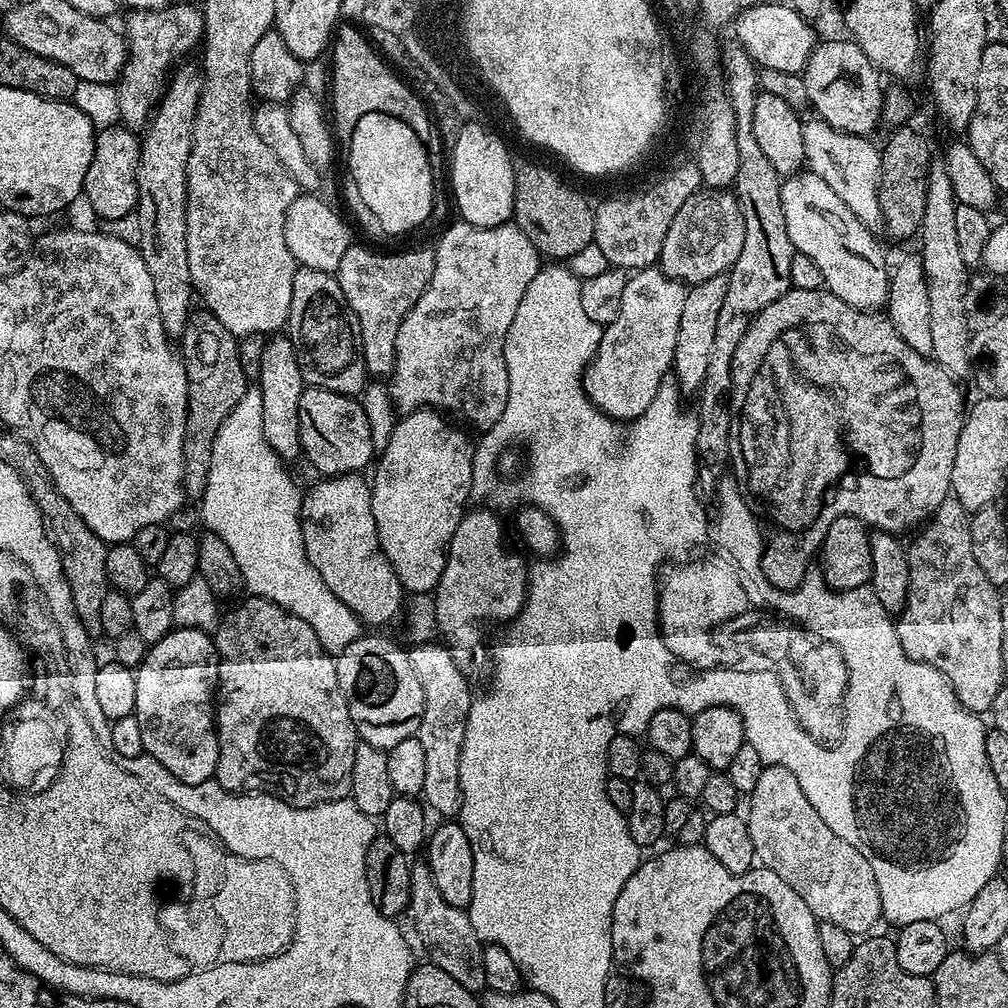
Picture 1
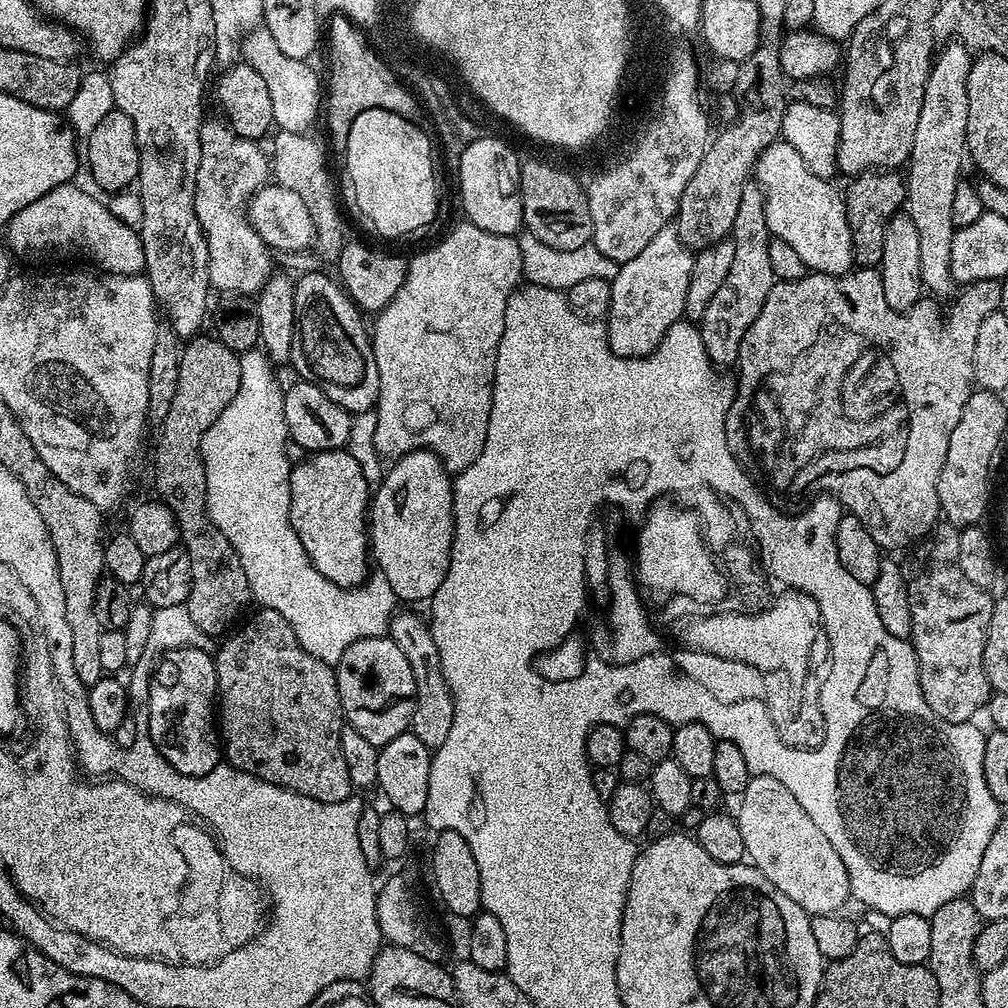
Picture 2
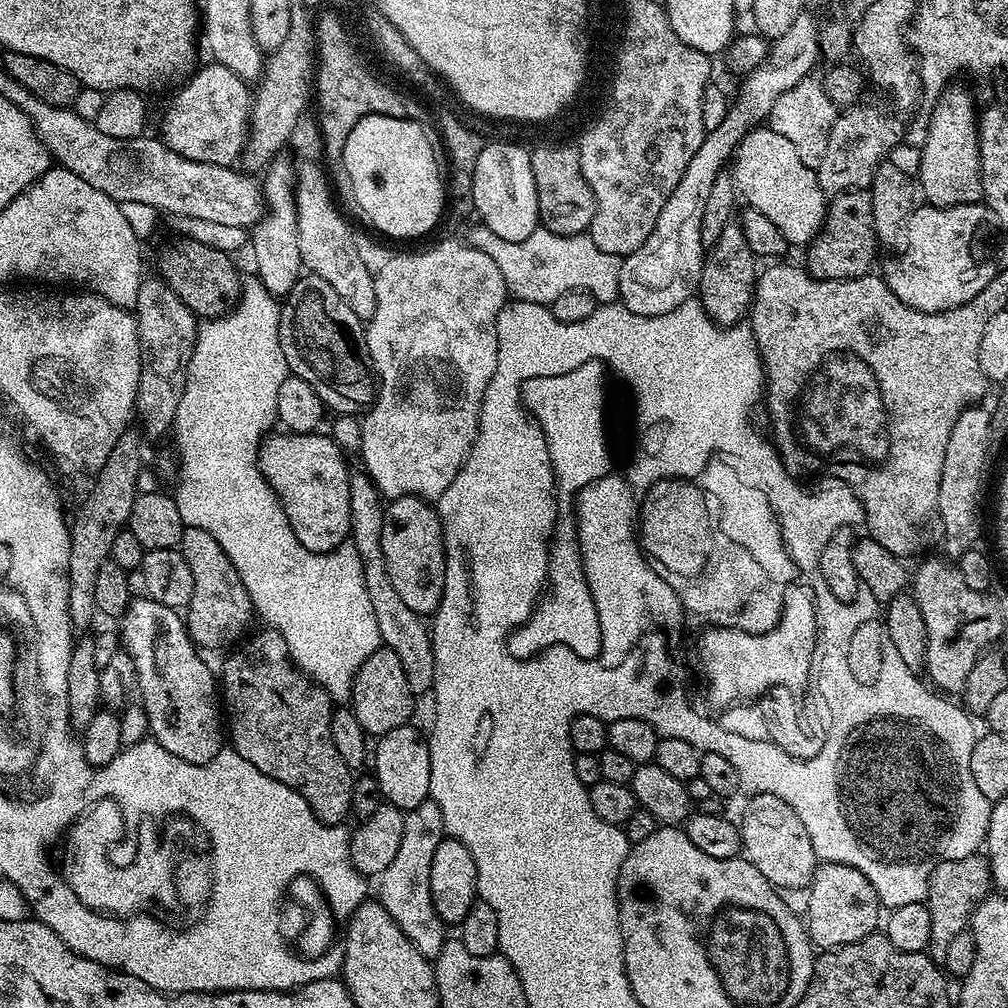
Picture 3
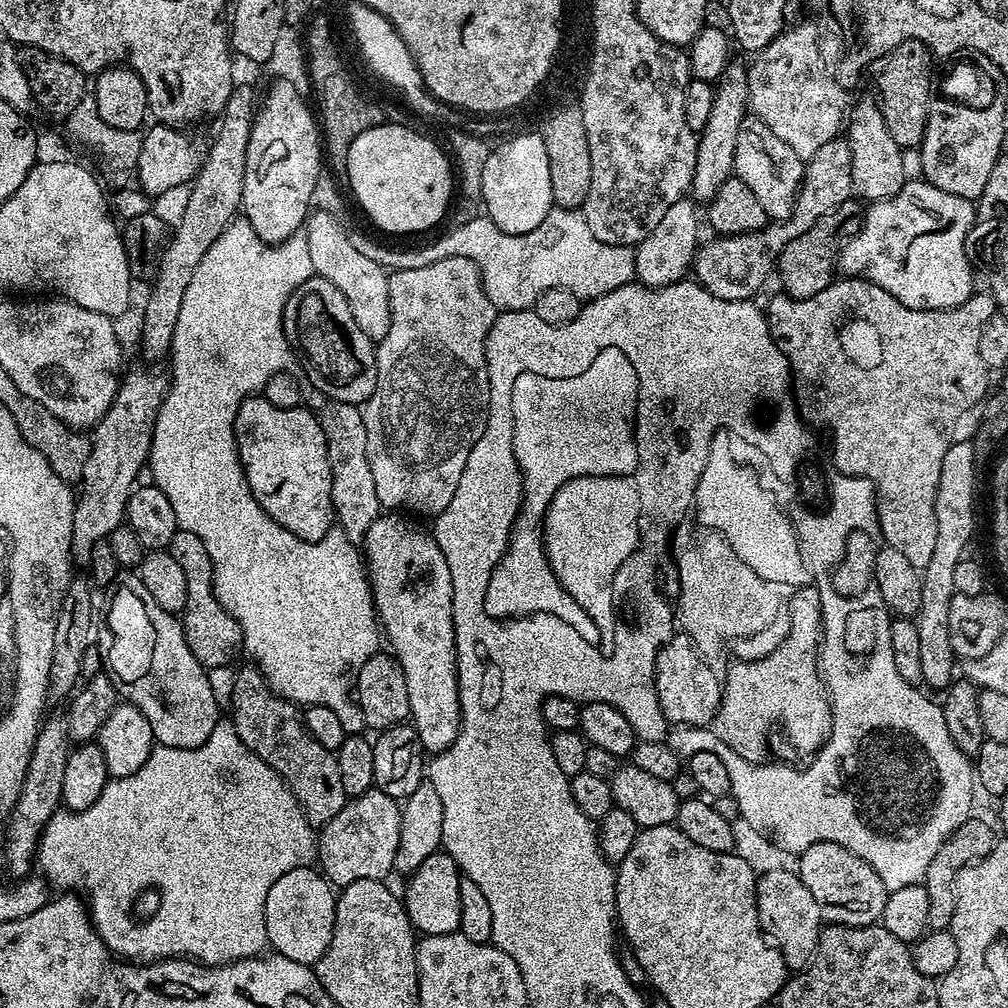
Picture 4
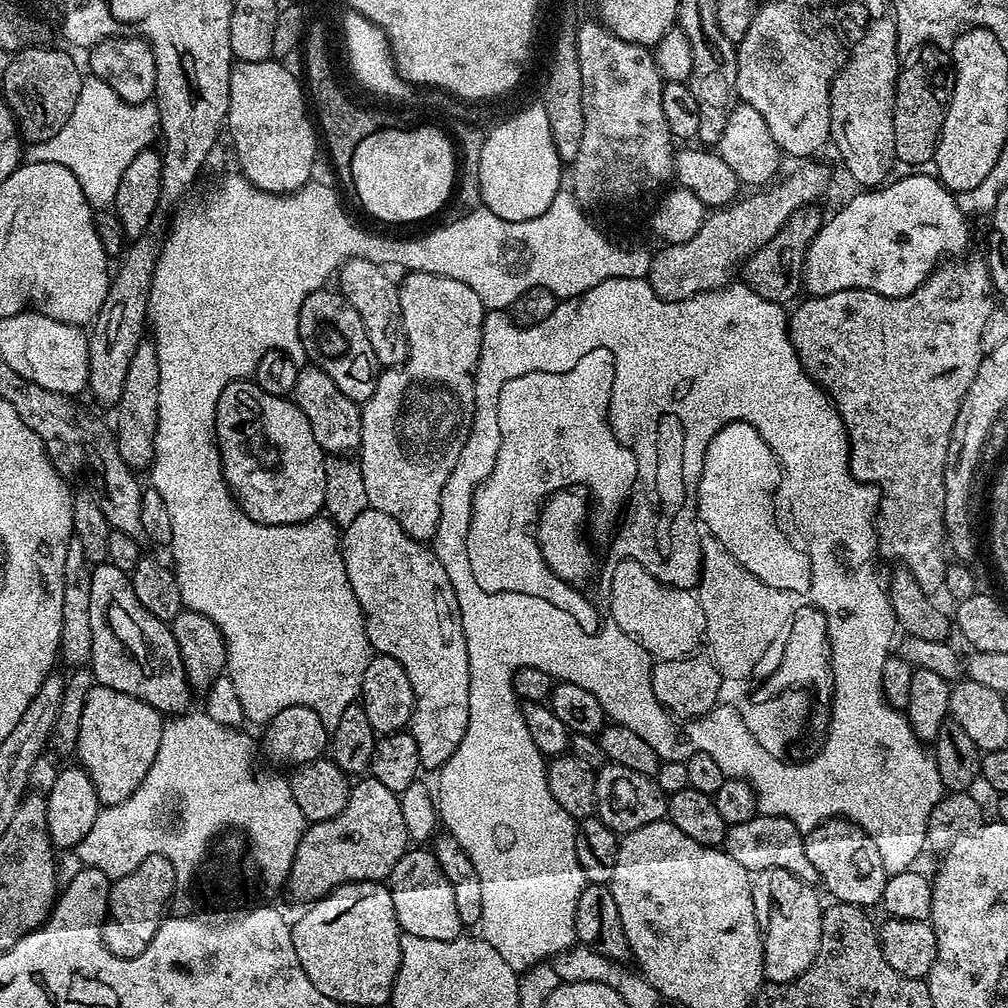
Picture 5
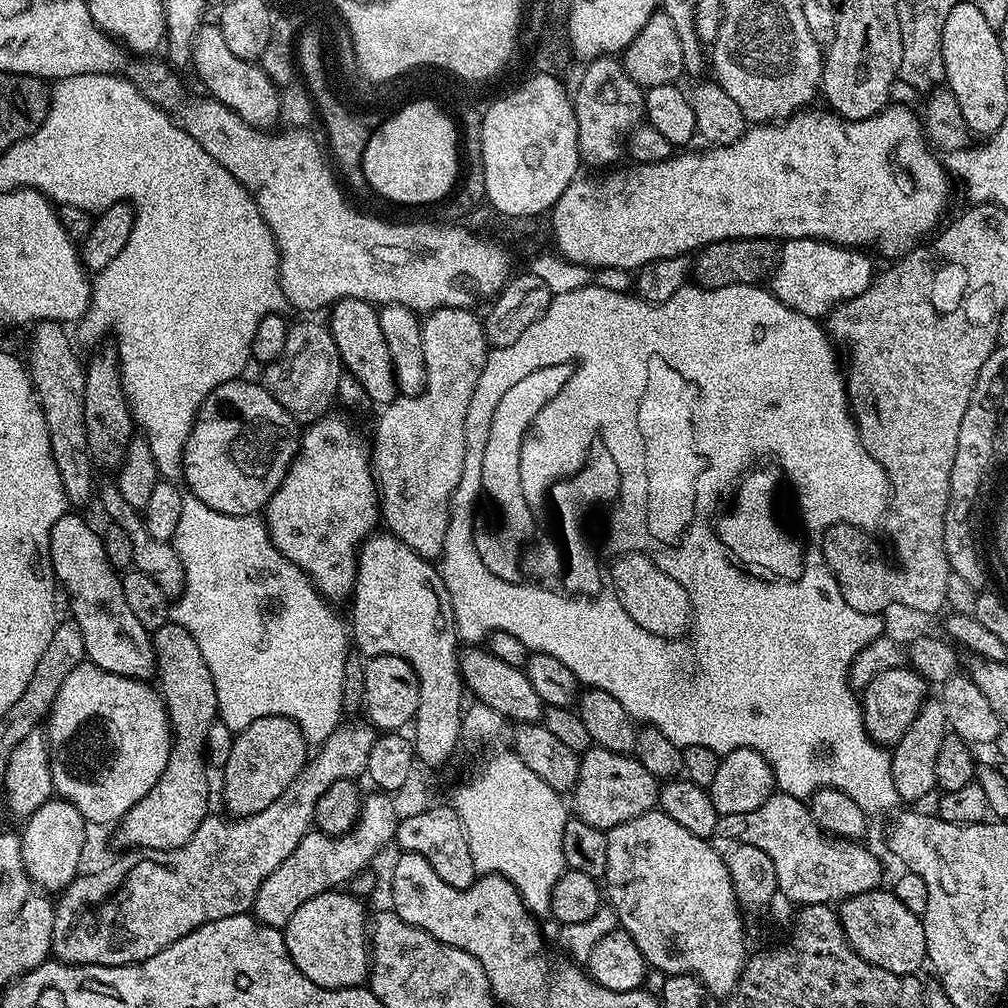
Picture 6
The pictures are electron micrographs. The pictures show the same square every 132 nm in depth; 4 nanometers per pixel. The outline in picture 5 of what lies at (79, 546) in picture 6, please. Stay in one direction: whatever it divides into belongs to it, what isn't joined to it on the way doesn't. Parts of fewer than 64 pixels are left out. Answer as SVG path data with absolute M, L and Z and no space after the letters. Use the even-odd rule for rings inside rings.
M107 562L92 568L90 628L93 631L90 667L99 687L130 694L161 714L189 711L194 689L188 685L171 627L154 618L154 614L138 602L129 573Z

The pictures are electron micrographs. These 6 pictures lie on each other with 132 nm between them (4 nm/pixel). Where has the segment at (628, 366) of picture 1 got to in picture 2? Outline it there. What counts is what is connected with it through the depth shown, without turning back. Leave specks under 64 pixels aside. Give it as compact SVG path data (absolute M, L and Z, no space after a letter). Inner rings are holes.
M675 227L658 230L638 258L619 265L612 281L610 310L606 317L608 344L615 356L649 356L662 342L666 330L684 316L686 294L690 286L693 249L680 241Z

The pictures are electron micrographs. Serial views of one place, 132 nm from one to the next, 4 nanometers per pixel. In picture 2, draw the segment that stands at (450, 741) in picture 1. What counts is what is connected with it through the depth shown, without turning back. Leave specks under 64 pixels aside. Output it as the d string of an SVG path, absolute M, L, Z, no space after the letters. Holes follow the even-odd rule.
M402 612L393 615L390 635L398 650L406 654L406 662L410 662L410 670L414 670L416 679L416 713L410 730L418 738L422 738L422 742L429 750L435 750L442 746L442 742L446 742L450 734L450 726L454 726L452 691L443 674L438 646L434 646L431 627L425 621L423 624L414 613Z

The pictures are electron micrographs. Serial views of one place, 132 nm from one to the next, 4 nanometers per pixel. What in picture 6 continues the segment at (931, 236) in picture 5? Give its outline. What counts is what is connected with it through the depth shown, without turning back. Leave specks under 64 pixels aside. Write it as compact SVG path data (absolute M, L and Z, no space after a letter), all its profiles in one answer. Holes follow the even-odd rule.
M826 240L783 241L770 277L770 291L795 312L813 318L827 317L832 309L872 285L874 271L868 256L871 255L867 251L830 244Z

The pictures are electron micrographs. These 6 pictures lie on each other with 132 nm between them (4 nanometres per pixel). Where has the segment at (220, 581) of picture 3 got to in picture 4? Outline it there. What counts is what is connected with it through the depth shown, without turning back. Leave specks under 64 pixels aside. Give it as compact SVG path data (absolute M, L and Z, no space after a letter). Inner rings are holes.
M178 530L174 538L170 538L166 551L174 558L174 562L178 562L178 566L182 566L182 574L186 574L186 606L182 623L190 654L194 654L194 658L198 658L198 662L207 669L232 664L244 647L244 631L214 594L212 563L210 554L206 554L206 546L202 546L202 538Z

